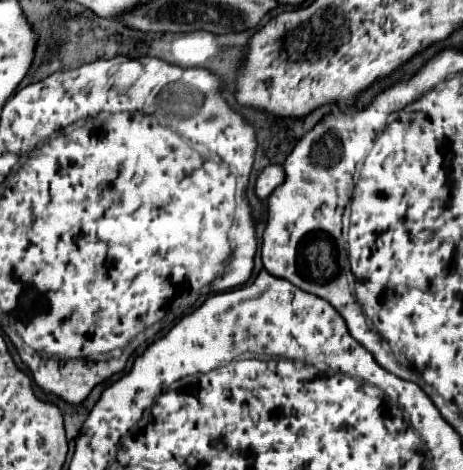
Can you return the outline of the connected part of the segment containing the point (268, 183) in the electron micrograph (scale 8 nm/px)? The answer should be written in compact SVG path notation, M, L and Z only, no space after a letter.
M270 165L266 167L260 177L256 179L256 185L254 185L254 193L258 199L266 199L280 183L284 181L284 171L280 165Z

